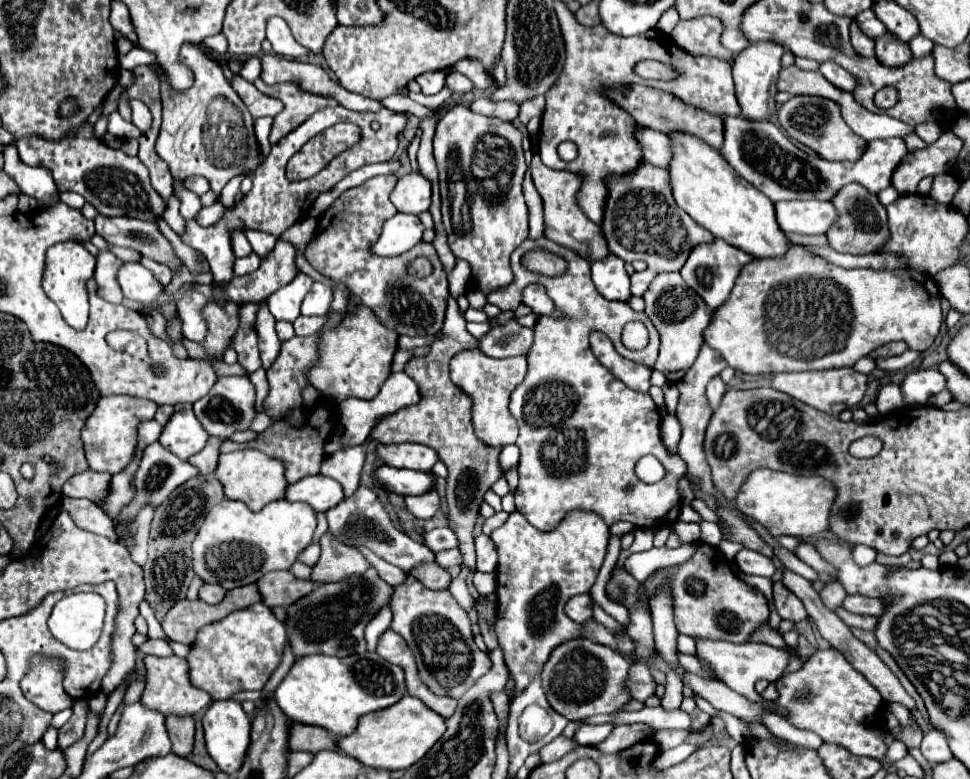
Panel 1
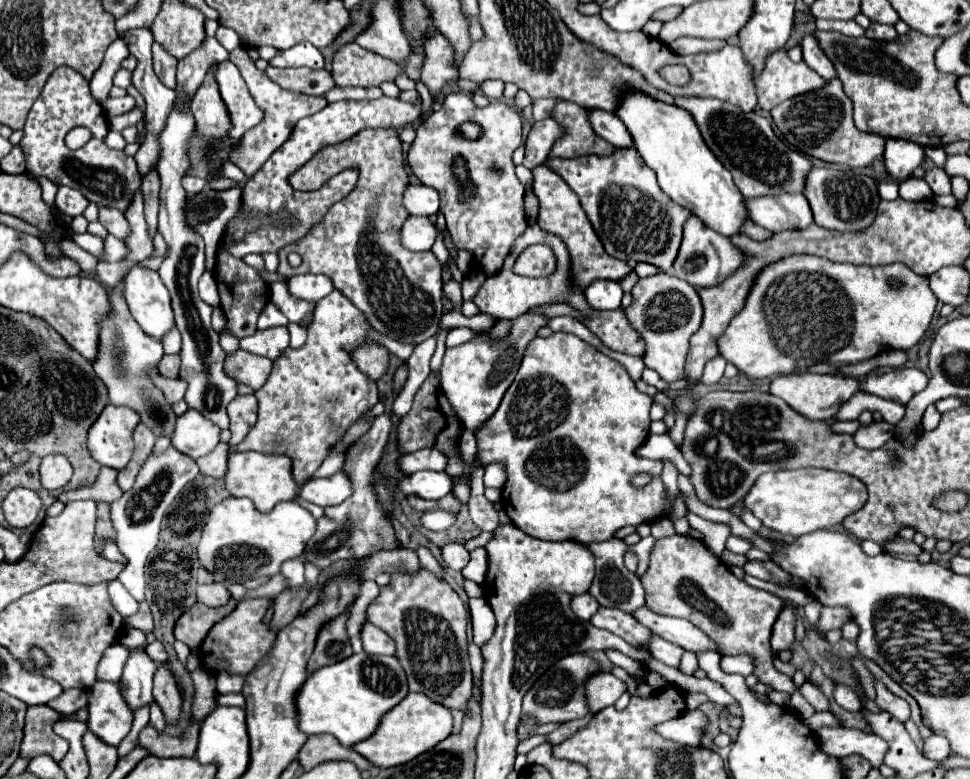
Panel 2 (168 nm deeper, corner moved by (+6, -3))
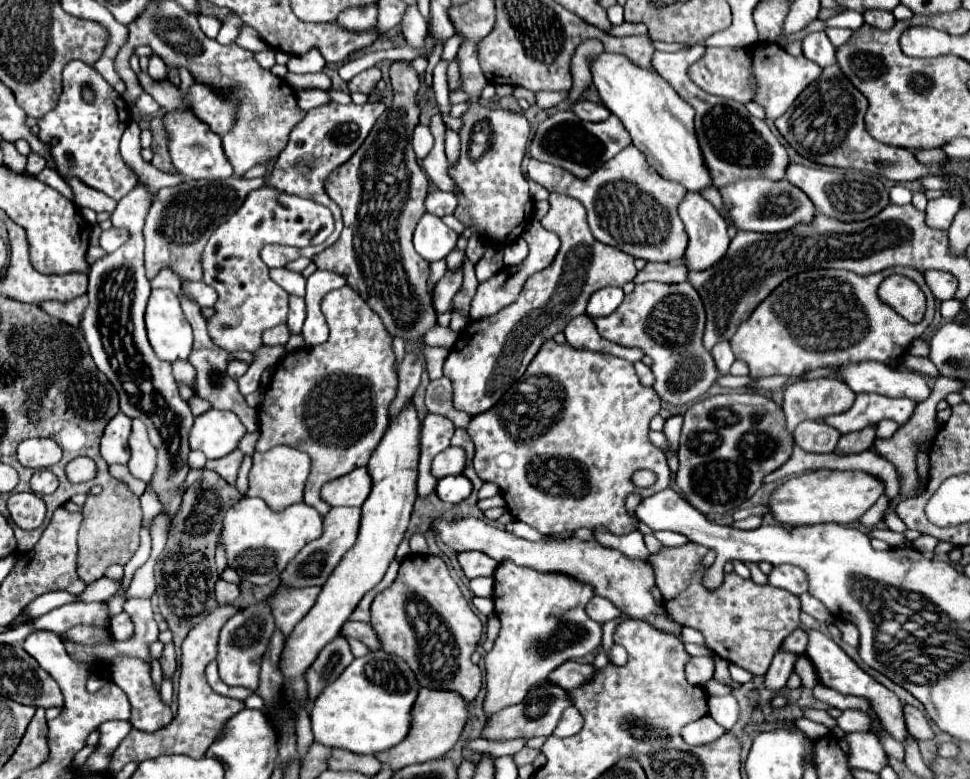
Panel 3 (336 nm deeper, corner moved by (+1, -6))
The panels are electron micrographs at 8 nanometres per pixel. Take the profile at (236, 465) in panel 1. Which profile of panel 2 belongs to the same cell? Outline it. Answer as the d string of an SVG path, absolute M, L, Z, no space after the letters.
M238 452L228 456L228 472L224 476L226 490L234 498L250 498L260 512L268 512L282 500L294 500L296 484L292 480L292 460L288 456L268 456L260 452Z

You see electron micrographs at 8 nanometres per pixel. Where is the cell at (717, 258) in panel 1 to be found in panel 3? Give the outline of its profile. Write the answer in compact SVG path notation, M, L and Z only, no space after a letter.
M687 191L683 201L679 203L677 213L683 219L687 235L689 235L689 245L685 251L685 255L689 255L689 269L709 269L709 265L713 265L717 259L721 259L721 255L725 255L725 251L729 247L725 219L717 213L717 209L707 199L703 199L699 193L691 193L691 191Z

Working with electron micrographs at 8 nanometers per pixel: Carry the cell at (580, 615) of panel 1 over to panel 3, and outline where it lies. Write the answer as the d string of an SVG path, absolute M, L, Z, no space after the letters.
M593 597L589 603L587 603L587 615L597 621L597 623L605 623L605 621L611 621L615 617L621 615L621 611L609 603L609 599L605 597Z

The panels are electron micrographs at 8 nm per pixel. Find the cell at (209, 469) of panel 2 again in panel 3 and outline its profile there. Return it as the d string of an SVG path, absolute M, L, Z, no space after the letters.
M233 451L233 453L229 453L229 455L225 455L225 457L221 457L221 459L215 459L215 461L207 461L207 465L205 467L209 467L209 469L213 469L213 471L217 471L227 483L231 483L231 485L235 485L235 479L237 479L237 471L239 471L239 467L241 467L241 463L243 463L243 451Z

